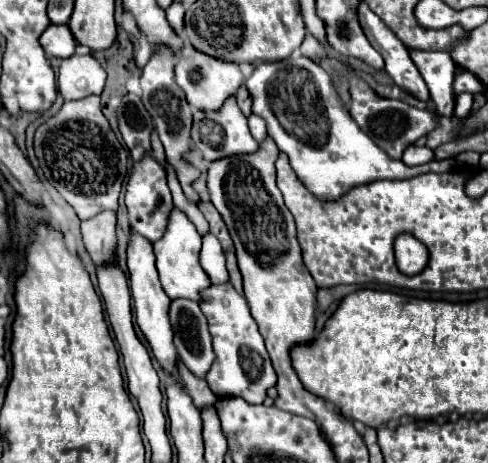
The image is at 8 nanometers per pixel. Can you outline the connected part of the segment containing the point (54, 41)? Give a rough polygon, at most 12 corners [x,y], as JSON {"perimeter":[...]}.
{"perimeter":[[51,24],[39,38],[47,56],[75,54],[69,26]]}

